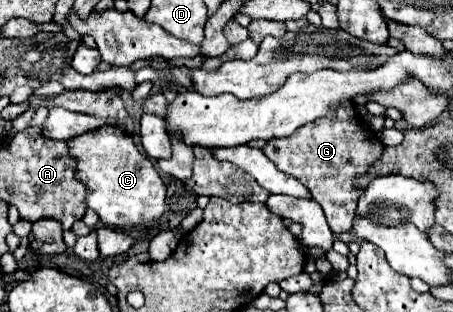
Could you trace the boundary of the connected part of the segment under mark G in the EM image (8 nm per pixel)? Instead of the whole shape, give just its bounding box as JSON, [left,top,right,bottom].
[263,102,385,232]

